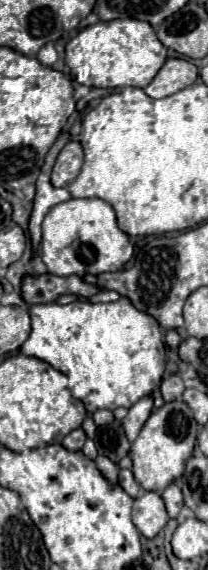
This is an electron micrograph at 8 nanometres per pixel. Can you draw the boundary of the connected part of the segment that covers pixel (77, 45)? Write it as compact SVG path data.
M113 19L79 31L65 47L65 63L77 83L87 87L147 87L167 59L167 49L147 21Z

